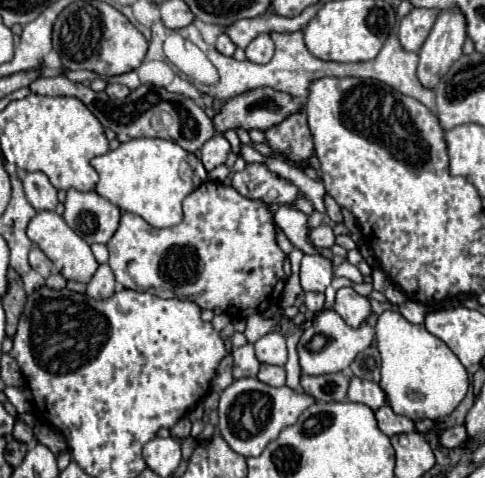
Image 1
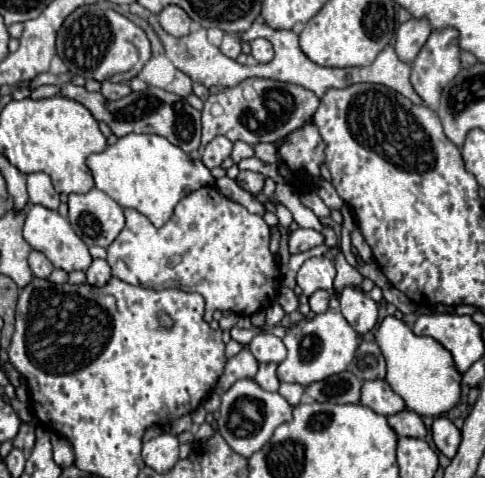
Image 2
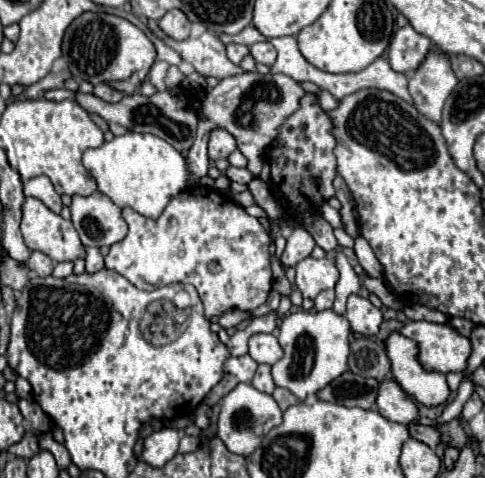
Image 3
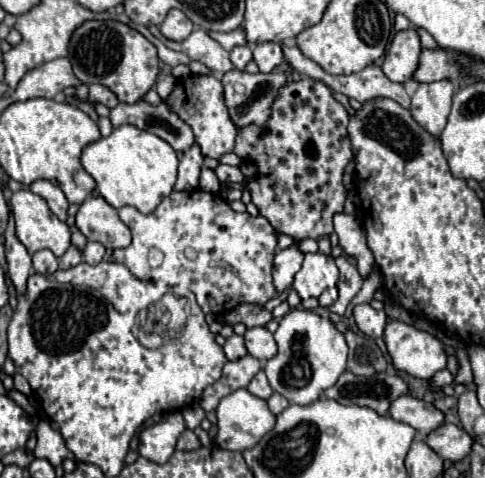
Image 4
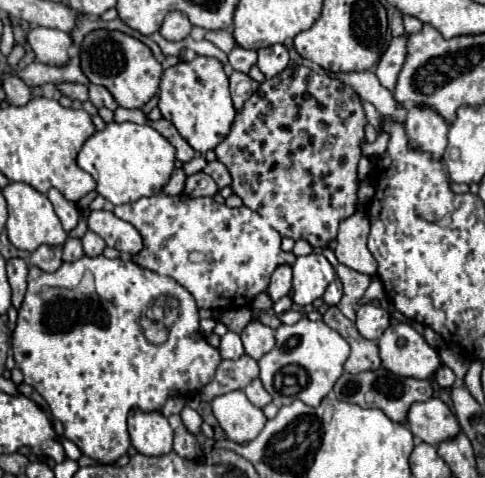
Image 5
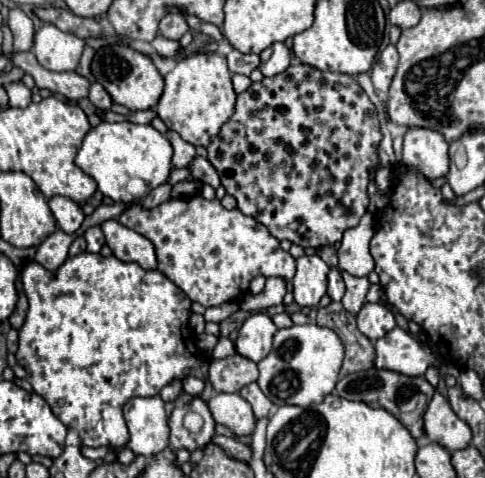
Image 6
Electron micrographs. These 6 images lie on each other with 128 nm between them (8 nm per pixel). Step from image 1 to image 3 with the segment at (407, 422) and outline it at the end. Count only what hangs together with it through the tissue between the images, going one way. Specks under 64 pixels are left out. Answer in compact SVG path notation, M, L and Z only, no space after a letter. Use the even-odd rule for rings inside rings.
M416 422L410 424L410 434L412 438L428 444L432 450L436 450L436 446L442 442L442 434L438 428L432 428L432 426L418 426Z

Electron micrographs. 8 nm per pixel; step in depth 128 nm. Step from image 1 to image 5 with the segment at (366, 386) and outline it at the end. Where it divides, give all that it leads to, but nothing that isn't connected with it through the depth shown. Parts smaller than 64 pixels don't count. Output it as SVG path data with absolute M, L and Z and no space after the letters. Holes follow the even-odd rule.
M440 398L412 404L408 412L408 428L414 436L432 446L438 446L440 442L452 440L452 436L460 434L460 424L456 416Z

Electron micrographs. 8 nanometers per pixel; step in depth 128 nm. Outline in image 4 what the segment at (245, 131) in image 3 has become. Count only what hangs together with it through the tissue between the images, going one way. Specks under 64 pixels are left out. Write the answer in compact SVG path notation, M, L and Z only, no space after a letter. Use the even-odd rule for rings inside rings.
M230 70L222 76L224 98L230 118L238 128L246 124L264 124L270 116L270 104L278 94L278 88L286 84L286 76L272 74L248 74L242 70ZM194 144L188 152L182 154L180 166L178 166L178 180L176 180L176 190L194 190L198 188L198 176L200 176L200 166L202 166L202 154L200 148Z

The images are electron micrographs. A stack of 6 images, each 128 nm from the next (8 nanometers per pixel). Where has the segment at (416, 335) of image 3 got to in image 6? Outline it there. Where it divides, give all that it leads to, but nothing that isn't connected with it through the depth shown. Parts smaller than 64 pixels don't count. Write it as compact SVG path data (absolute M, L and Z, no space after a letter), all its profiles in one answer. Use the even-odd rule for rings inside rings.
M402 328L390 330L386 336L376 340L376 368L386 368L400 372L404 376L422 376L428 366L436 362L436 356L422 348L408 332Z

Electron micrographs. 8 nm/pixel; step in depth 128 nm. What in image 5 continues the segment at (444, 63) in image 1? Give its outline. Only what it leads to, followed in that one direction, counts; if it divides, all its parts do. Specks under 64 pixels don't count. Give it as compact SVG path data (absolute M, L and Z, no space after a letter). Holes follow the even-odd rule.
M410 108L404 124L412 150L422 150L440 160L448 144L448 124L430 108Z

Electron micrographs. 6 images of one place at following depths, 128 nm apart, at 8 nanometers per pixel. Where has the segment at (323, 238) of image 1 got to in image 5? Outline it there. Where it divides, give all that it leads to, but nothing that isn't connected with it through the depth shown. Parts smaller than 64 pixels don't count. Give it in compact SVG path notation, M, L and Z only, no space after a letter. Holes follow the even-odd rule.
M280 266L272 274L272 280L266 288L266 294L272 298L272 302L278 302L282 296L286 296L292 290L292 268Z

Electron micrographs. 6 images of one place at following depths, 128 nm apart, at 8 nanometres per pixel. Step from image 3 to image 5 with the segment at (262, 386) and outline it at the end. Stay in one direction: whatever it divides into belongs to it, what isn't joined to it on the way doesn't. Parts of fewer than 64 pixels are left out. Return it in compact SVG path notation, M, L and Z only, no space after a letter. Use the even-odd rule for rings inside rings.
M256 378L256 380L252 380L246 388L244 388L244 394L248 396L248 400L254 404L254 406L258 406L258 408L264 408L266 404L270 404L272 402L272 398L270 398L270 394L262 388L262 382Z

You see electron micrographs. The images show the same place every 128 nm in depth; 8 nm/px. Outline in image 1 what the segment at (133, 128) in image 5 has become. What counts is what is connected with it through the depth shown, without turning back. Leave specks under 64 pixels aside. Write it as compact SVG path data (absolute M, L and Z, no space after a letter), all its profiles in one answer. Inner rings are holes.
M132 138L90 162L100 180L96 192L116 204L122 212L142 216L154 228L170 228L182 220L182 200L206 182L208 172L202 162L188 154L172 140L162 138ZM182 164L186 164L186 180L182 176Z

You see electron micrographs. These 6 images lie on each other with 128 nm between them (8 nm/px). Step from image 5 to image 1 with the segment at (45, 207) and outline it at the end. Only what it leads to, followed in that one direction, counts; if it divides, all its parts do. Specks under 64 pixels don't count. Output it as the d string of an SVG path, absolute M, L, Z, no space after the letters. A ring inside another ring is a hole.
M38 212L28 228L26 228L28 238L52 260L54 268L66 278L66 280L78 280L78 282L88 282L92 278L92 274L98 268L98 262L92 256L90 246L64 222L62 216L58 216L56 212Z

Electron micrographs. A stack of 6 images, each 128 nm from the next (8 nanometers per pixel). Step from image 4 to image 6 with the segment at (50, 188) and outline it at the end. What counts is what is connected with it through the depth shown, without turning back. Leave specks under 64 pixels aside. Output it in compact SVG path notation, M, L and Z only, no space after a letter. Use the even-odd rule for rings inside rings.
M54 196L48 204L50 204L50 210L56 218L58 228L64 230L66 234L74 234L82 226L84 214L82 214L82 208L76 202L72 202L64 196Z

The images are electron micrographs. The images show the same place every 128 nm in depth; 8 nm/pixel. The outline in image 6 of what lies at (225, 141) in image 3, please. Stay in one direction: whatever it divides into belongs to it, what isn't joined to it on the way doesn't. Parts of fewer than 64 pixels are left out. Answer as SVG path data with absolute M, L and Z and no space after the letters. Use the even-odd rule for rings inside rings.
M194 54L182 58L176 68L166 74L164 82L164 94L156 104L158 118L186 142L206 146L234 112L236 92L232 88L232 74L226 66L226 58L220 54Z

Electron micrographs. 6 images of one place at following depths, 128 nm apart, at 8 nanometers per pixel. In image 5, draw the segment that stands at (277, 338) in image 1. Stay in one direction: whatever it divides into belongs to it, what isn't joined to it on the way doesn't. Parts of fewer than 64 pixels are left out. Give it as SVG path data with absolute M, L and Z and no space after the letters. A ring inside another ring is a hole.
M252 320L240 334L242 342L244 342L244 350L248 356L252 356L254 360L260 360L264 354L268 354L276 340L274 340L274 330L270 326L264 326L258 320Z

